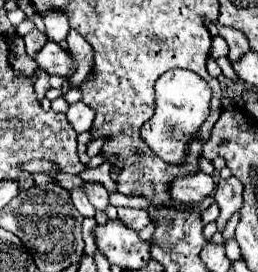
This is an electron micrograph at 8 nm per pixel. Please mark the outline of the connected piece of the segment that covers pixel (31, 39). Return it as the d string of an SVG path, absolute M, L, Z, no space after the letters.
M33 27L29 33L23 35L23 41L25 41L25 45L27 45L27 55L33 59L33 57L37 55L37 51L45 45L47 35L45 35L43 31L39 31L37 27Z

